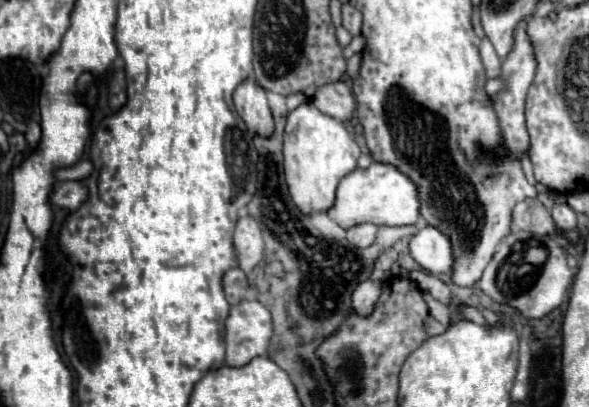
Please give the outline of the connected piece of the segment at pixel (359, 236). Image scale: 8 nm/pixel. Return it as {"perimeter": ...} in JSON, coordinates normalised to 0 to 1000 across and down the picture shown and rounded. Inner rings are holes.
{"perimeter":[[[604,550],[591,565],[591,590],[604,609],[625,609],[638,585],[638,565],[642,565],[638,550]]]}

